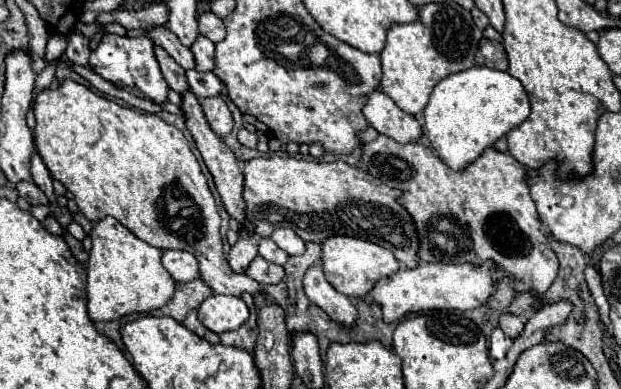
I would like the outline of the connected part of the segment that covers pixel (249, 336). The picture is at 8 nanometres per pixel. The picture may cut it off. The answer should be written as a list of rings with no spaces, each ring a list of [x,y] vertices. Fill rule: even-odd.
[[[254,305],[250,307],[252,313],[248,317],[248,321],[234,329],[234,331],[226,331],[220,335],[222,339],[222,345],[230,345],[230,347],[236,347],[236,349],[244,349],[248,353],[254,351],[254,345],[256,345],[256,335],[258,335],[258,323],[256,323],[256,309]]]

